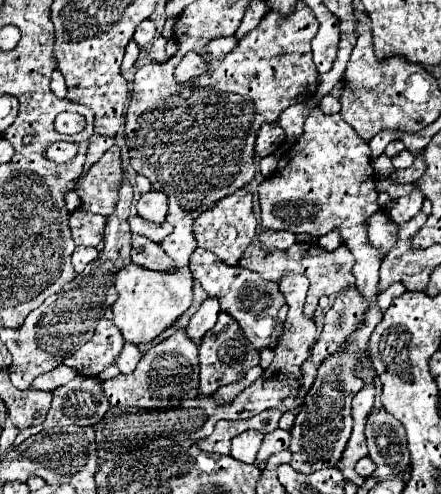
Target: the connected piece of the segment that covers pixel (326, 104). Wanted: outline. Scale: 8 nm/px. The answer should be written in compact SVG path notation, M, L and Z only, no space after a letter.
M325 96L325 98L321 98L319 108L323 110L323 114L337 114L341 110L341 102L333 96Z

